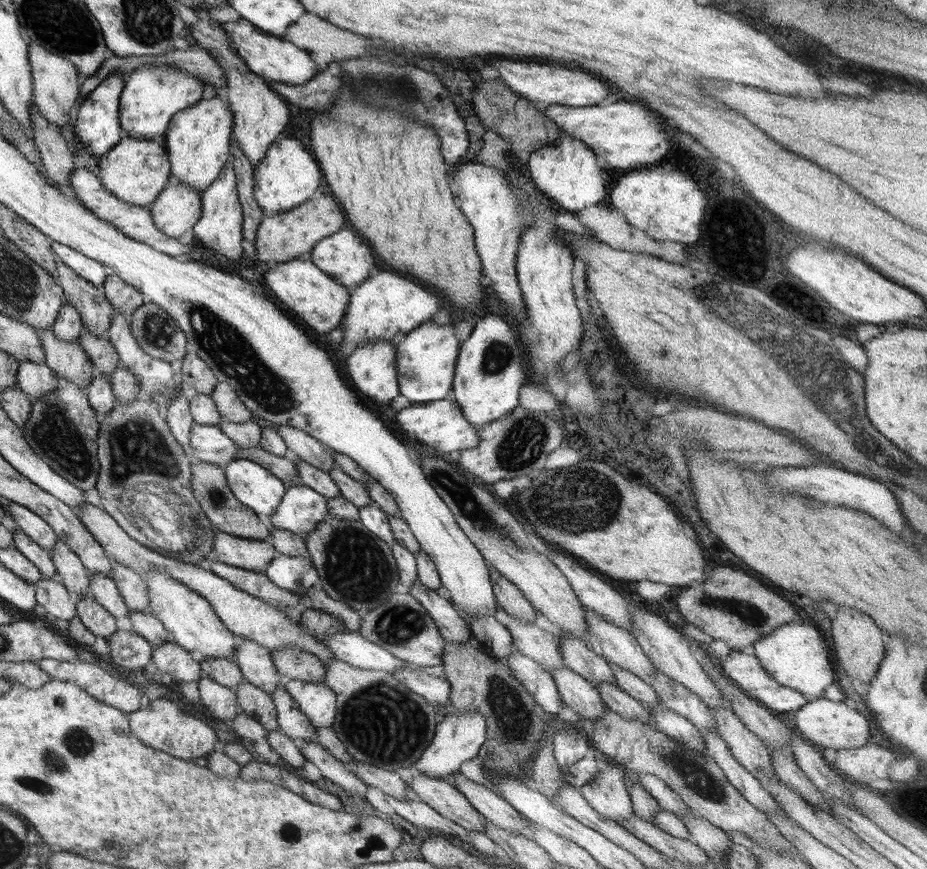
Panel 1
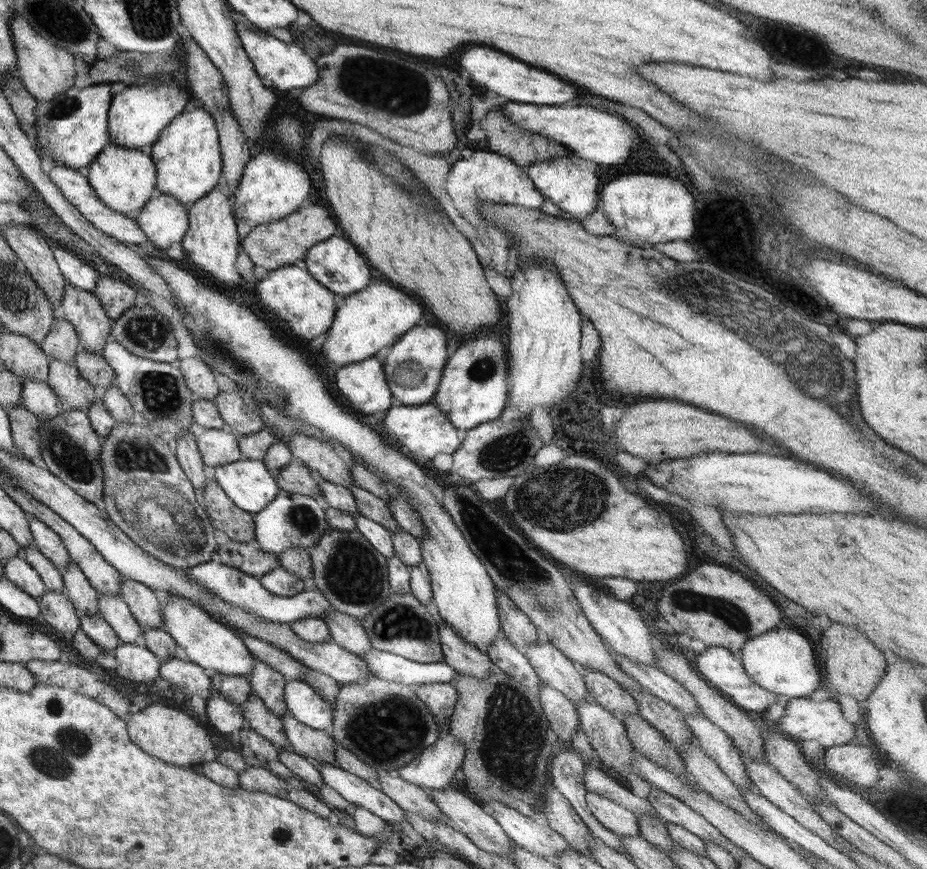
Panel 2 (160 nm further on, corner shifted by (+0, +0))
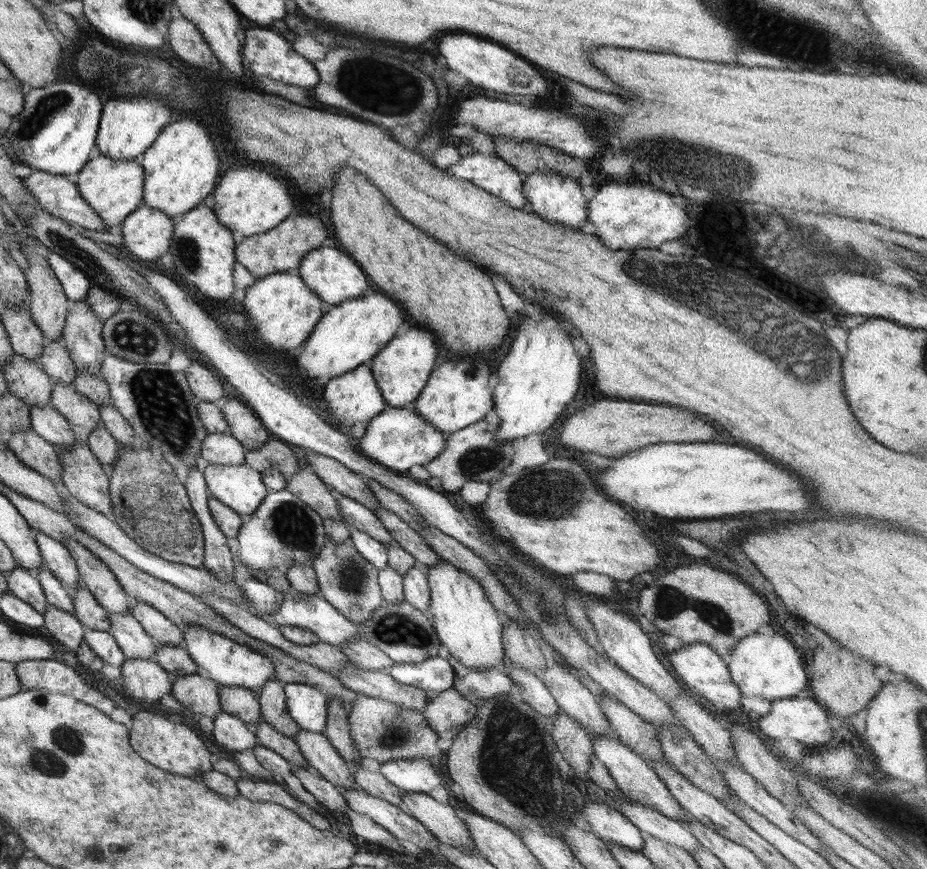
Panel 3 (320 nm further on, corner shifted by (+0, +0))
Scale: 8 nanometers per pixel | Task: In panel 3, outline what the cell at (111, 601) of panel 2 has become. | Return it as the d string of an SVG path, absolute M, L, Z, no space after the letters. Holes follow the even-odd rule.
M109 613L109 633L119 644L125 657L152 658L161 644L150 636L130 614Z

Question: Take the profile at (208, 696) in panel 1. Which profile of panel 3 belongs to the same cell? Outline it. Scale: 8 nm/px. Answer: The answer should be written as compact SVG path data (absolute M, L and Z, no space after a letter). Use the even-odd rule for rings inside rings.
M227 712L221 713L214 718L213 736L220 746L224 746L230 752L242 752L253 750L259 744L254 732L237 716Z

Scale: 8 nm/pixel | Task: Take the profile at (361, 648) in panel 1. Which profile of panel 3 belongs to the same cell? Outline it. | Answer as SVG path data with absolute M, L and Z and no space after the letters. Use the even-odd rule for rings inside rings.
M441 654L416 664L395 662L387 671L402 684L438 693L453 688L456 676L454 665Z

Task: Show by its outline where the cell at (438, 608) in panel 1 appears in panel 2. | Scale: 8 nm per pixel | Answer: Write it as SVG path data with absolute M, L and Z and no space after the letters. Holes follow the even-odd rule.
M439 620L439 641L444 661L459 674L472 678L486 678L494 668L491 658L465 642L443 620Z

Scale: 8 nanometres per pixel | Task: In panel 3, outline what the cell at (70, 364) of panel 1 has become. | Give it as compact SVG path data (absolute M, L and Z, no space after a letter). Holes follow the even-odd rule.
M54 383L49 404L66 417L73 429L81 429L81 434L86 438L101 424L102 414L98 404L76 392L72 384Z

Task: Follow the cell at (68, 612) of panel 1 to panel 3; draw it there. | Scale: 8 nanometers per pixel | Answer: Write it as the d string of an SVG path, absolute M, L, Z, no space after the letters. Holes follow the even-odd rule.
M51 604L43 612L44 628L52 638L64 644L70 653L75 653L82 644L83 634L87 629L74 615L68 614Z

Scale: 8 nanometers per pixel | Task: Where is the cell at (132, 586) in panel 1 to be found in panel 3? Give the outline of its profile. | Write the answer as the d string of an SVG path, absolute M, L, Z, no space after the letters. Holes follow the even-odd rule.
M137 602L129 610L132 615L142 625L142 628L155 638L161 646L171 644L172 646L184 646L185 638L183 630L178 628L164 614L152 608L146 602Z

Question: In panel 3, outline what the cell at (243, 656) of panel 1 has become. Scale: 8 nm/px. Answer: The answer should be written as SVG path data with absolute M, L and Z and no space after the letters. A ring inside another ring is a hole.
M278 679L269 680L258 692L261 717L276 731L294 739L300 728L286 708L285 690Z

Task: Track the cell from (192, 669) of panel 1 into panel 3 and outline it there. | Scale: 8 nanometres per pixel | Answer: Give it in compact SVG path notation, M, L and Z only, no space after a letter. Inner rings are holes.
M198 672L188 676L173 676L171 694L192 714L216 718L221 713L220 685Z

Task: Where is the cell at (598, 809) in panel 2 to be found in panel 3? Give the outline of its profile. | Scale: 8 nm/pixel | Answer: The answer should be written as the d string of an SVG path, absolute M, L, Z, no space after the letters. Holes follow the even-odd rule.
M589 803L581 812L592 828L592 834L605 843L615 842L629 850L641 851L644 833L611 803Z

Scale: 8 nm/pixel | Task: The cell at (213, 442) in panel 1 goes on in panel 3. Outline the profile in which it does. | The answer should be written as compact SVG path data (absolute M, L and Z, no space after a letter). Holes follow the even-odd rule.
M207 433L200 446L200 459L202 463L219 466L240 466L245 464L244 446L234 439L231 434Z

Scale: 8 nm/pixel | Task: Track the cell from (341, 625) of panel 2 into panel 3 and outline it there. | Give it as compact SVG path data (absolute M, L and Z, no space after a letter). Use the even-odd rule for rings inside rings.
M362 635L341 644L340 648L350 662L364 670L387 670L395 663L385 652L370 644Z

